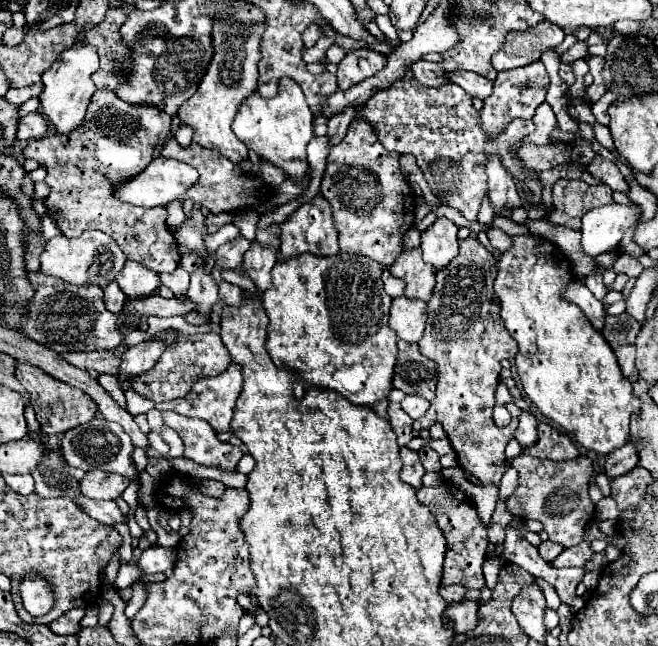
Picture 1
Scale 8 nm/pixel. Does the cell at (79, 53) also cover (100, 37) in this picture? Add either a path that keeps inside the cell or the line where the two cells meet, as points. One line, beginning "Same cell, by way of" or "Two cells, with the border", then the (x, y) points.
Two cells, with the border (77, 41), (90, 43), (97, 48), (99, 68), (92, 74), (92, 80), (97, 89)

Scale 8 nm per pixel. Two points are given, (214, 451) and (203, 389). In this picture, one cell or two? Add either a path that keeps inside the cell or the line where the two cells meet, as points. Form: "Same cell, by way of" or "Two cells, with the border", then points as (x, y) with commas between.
Two cells, with the border (161, 411), (174, 411), (182, 416), (201, 418), (206, 420), (218, 433)

